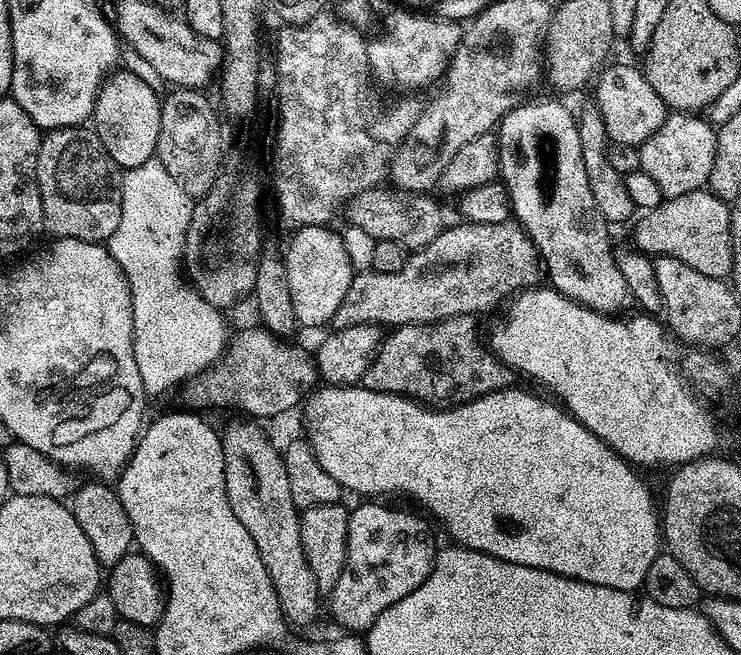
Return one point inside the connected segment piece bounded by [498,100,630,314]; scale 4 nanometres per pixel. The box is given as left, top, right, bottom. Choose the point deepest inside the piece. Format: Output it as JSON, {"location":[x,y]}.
{"location":[541,168]}

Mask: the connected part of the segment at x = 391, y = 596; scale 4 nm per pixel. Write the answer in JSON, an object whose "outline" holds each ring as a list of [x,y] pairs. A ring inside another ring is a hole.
{"outline":[[[360,502],[348,514],[348,557],[342,574],[330,593],[332,616],[352,634],[364,634],[372,624],[394,602],[406,598],[432,573],[432,564],[436,561],[438,543],[428,529],[429,521],[423,515],[415,516],[412,512],[403,512],[400,508],[387,508],[384,502]]]}

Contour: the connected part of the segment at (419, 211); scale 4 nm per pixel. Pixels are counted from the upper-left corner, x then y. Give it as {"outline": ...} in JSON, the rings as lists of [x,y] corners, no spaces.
{"outline":[[[392,186],[367,188],[349,201],[346,212],[353,227],[362,228],[376,241],[398,242],[408,251],[425,248],[446,226],[439,204],[427,193],[408,192]]]}

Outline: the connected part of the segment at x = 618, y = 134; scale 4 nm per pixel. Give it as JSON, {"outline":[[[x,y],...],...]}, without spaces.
{"outline":[[[616,64],[613,68],[607,68],[599,73],[595,81],[597,84],[594,103],[606,126],[609,141],[613,145],[642,145],[646,138],[650,138],[662,126],[668,117],[669,109],[662,102],[662,98],[658,98],[658,90],[650,86],[647,76],[639,67],[631,68],[628,64]]]}

